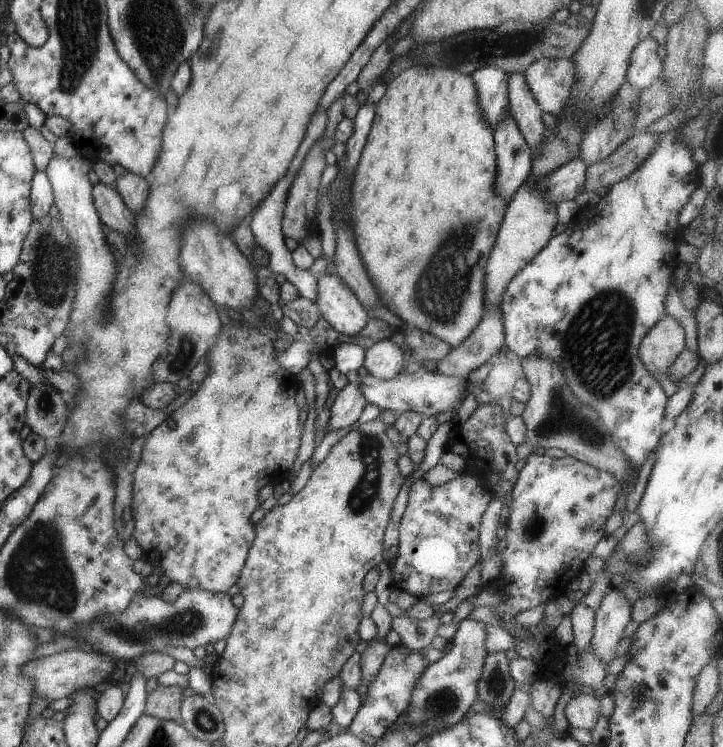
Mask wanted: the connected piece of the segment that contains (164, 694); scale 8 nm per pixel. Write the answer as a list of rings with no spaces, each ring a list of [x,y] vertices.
[[[159,686],[145,699],[143,714],[163,721],[178,721],[179,707],[183,702],[183,688],[179,686]]]

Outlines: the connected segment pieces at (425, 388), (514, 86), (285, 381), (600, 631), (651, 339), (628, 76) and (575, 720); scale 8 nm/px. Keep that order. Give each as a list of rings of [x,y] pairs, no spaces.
[[[402,370],[399,375],[387,380],[381,380],[369,374],[363,376],[359,378],[359,392],[365,402],[373,404],[378,409],[393,410],[395,413],[415,412],[423,417],[429,417],[457,410],[467,384],[467,374],[445,376],[422,370],[417,375],[409,375]]]
[[[511,72],[507,74],[507,100],[509,111],[515,119],[517,128],[529,146],[533,150],[541,144],[545,126],[541,120],[539,110],[529,88],[523,72]]]
[[[243,314],[241,316],[241,326],[243,328],[221,328],[215,340],[211,338],[211,350],[207,354],[209,360],[209,374],[203,378],[203,384],[199,390],[191,394],[185,406],[177,406],[175,410],[168,414],[159,426],[155,426],[151,432],[147,433],[141,450],[141,456],[137,460],[137,466],[132,473],[132,520],[134,529],[132,531],[133,540],[137,542],[142,550],[142,556],[149,560],[149,564],[159,566],[163,576],[167,576],[170,582],[179,584],[183,590],[193,590],[193,588],[203,588],[209,592],[227,592],[239,578],[241,568],[243,568],[245,559],[251,543],[254,538],[254,524],[249,522],[249,516],[260,504],[257,499],[257,492],[265,484],[275,485],[283,482],[289,476],[289,469],[299,448],[299,438],[301,438],[301,424],[299,424],[299,410],[295,403],[295,393],[300,386],[296,375],[289,374],[285,368],[279,366],[275,360],[278,351],[273,348],[273,340],[284,338],[283,334],[276,332],[280,324],[272,317],[263,318],[253,316],[252,314]]]
[[[616,587],[605,590],[605,596],[601,598],[594,612],[594,625],[589,643],[591,652],[601,660],[601,664],[609,664],[616,658],[615,648],[630,620],[629,612],[629,602]]]
[[[663,314],[641,339],[638,357],[651,376],[665,374],[678,354],[685,348],[685,334],[679,322]]]
[[[650,36],[640,40],[629,57],[629,64],[625,73],[625,82],[642,91],[647,88],[655,78],[660,76],[663,68],[662,60],[657,56],[658,44]]]
[[[580,692],[569,698],[563,713],[569,728],[583,728],[590,731],[599,718],[599,701],[591,694]]]

